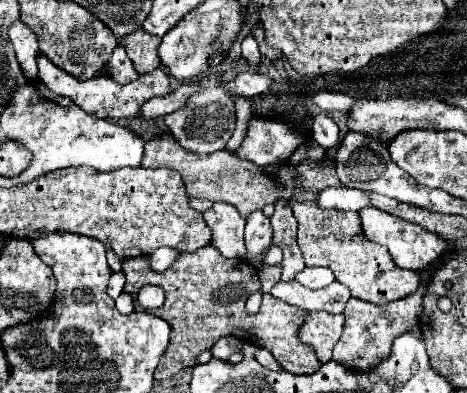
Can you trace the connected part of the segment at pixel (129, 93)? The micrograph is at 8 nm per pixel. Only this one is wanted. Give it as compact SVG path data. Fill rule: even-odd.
M39 54L39 80L43 84L47 84L47 88L59 96L69 96L75 104L79 104L85 112L93 112L99 118L105 120L131 120L131 116L135 116L141 108L143 102L147 102L151 96L165 96L171 92L171 80L169 76L163 72L163 68L157 68L149 74L139 76L137 80L133 80L131 84L115 84L115 80L111 80L111 76L107 74L99 74L93 76L91 80L77 80L75 76L63 72L61 68L55 68L55 64L51 64L51 60L47 60L43 54Z

